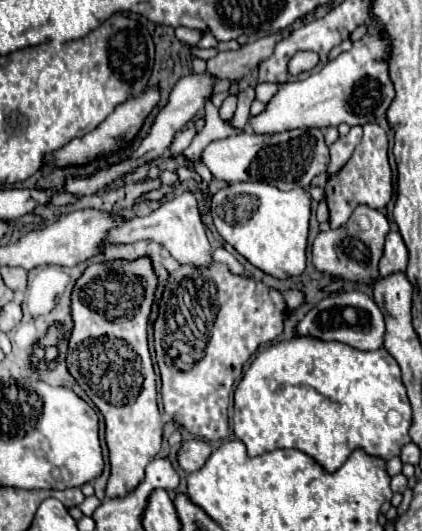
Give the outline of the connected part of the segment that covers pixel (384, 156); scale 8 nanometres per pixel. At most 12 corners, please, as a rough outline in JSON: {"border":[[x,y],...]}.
{"border":[[364,124],[346,166],[328,178],[330,226],[356,206],[392,200],[388,136]]}

